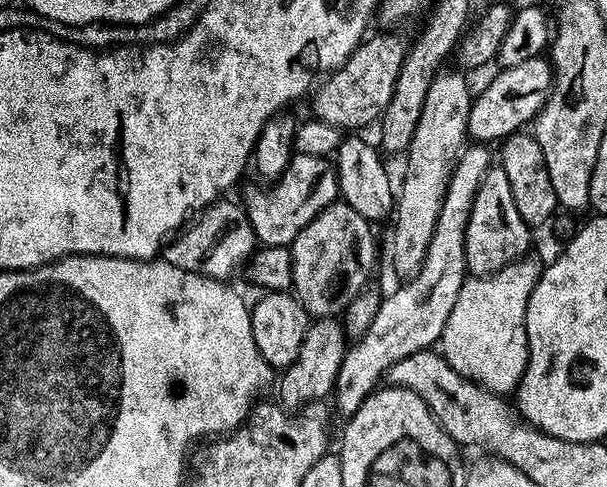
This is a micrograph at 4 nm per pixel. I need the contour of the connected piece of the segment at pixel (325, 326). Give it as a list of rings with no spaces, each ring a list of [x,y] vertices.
[[[316,318],[307,328],[307,336],[301,345],[301,353],[297,353],[297,361],[293,361],[293,365],[285,368],[280,374],[283,375],[280,379],[278,376],[278,402],[288,409],[302,409],[308,403],[326,400],[334,392],[335,378],[341,369],[341,361],[348,346],[348,340],[344,336],[344,324],[338,318]]]

